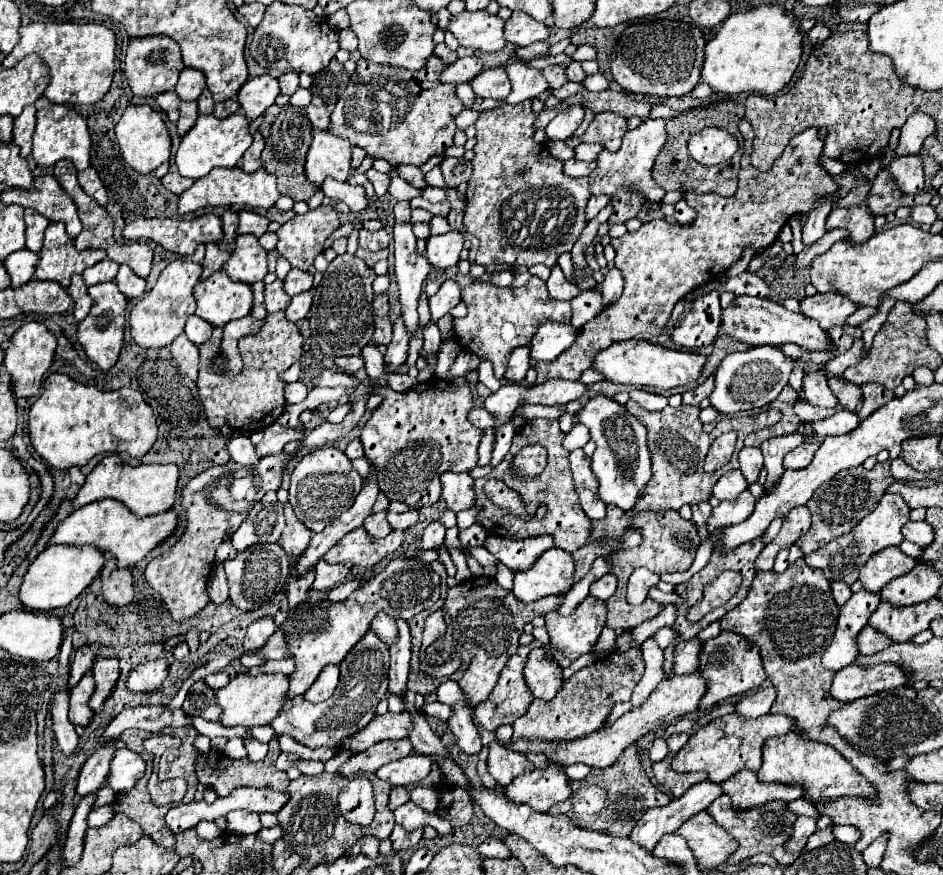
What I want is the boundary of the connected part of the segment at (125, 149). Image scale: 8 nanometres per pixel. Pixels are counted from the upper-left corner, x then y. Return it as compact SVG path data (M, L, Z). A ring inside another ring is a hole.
M127 106L121 120L115 126L115 134L119 140L119 148L123 154L123 160L139 174L151 174L155 168L159 168L163 162L171 156L171 138L163 124L163 118L157 110L151 106Z

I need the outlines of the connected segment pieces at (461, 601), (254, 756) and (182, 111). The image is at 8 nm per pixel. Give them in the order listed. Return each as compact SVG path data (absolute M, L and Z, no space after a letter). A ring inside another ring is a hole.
M487 576L471 578L461 586L449 588L447 600L443 606L445 606L445 612L449 612L451 620L453 620L453 638L457 644L471 650L471 654L473 654L469 668L465 670L463 678L459 680L461 688L473 702L471 706L483 702L489 696L489 692L493 690L501 668L505 666L507 658L511 654L515 654L515 650L519 646L517 642L519 642L519 636L523 634L523 626L527 622L531 622L535 616L545 616L549 610L559 608L561 602L565 600L565 596L567 594L563 592L557 596L539 598L531 604L519 602L511 592L499 588L499 584Z
M248 735L244 739L244 745L247 751L247 757L253 762L264 759L269 749L268 744L256 740L251 735Z
M191 100L191 102L181 102L181 108L179 108L179 120L177 120L177 132L179 136L183 136L193 124L195 124L195 118L197 118L197 102Z

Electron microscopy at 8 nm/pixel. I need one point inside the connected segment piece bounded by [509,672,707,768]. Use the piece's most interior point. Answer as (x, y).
(679, 695)

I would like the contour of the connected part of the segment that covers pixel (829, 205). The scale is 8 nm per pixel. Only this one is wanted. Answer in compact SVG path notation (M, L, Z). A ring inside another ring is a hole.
M825 198L819 202L817 208L813 208L803 224L803 244L813 244L825 234L825 218L829 212L837 206L837 198Z

